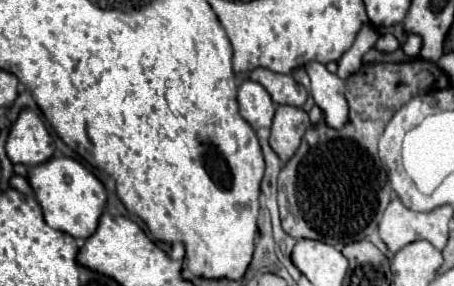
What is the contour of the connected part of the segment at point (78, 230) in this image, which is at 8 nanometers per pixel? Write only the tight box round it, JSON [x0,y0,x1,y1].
[29,156,107,240]

